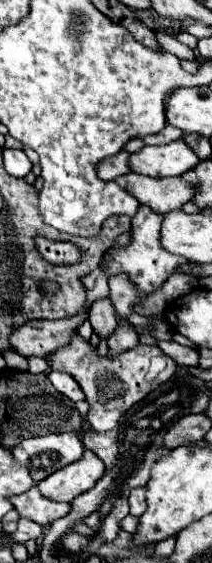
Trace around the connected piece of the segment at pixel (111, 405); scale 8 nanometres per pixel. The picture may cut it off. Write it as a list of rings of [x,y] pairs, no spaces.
[[[77,331],[71,333],[71,339],[65,347],[57,349],[49,357],[45,357],[49,367],[53,371],[67,371],[69,375],[75,377],[79,387],[85,393],[85,399],[89,401],[91,409],[87,415],[87,423],[95,431],[109,431],[119,423],[119,417],[131,409],[135,403],[139,403],[143,397],[147,397],[155,387],[165,383],[167,379],[173,377],[177,371],[177,363],[167,357],[159,347],[143,345],[139,343],[137,347],[117,353],[117,355],[99,355],[97,347],[91,345],[91,341],[83,339]]]

